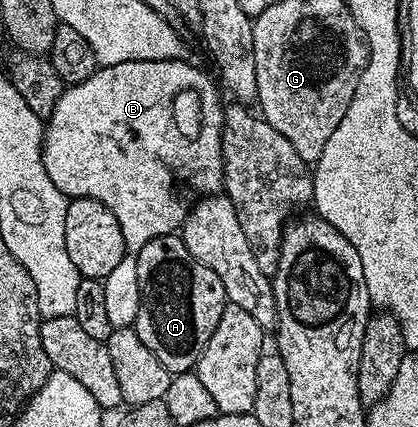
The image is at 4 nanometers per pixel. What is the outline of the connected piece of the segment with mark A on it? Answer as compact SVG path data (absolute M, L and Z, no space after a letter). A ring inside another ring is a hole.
M177 234L151 238L135 255L137 292L141 296L135 327L143 346L163 362L170 374L196 369L203 346L215 334L227 303L219 274L196 260Z

